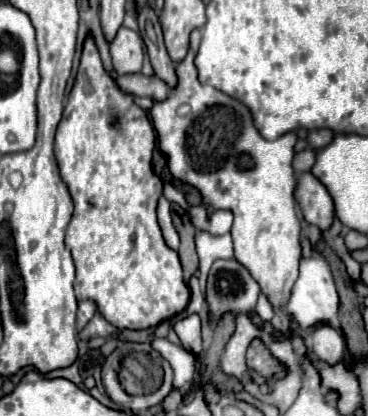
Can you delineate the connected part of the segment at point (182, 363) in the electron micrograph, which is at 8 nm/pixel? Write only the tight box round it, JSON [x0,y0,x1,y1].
[151,338,197,388]

